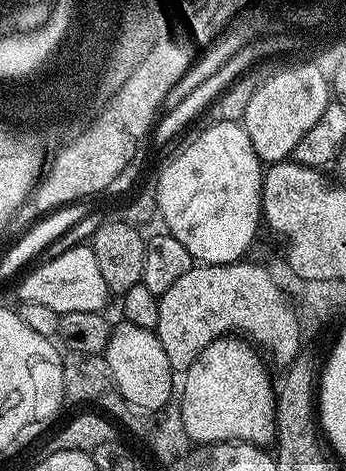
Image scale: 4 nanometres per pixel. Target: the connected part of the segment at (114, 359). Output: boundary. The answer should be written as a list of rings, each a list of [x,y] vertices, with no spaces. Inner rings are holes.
[[[120,321],[112,329],[105,359],[116,389],[130,403],[155,411],[172,401],[171,393],[174,390],[176,393],[177,378],[169,364],[169,356],[165,356],[165,348],[161,348],[161,340],[154,330],[137,328],[137,324]]]

